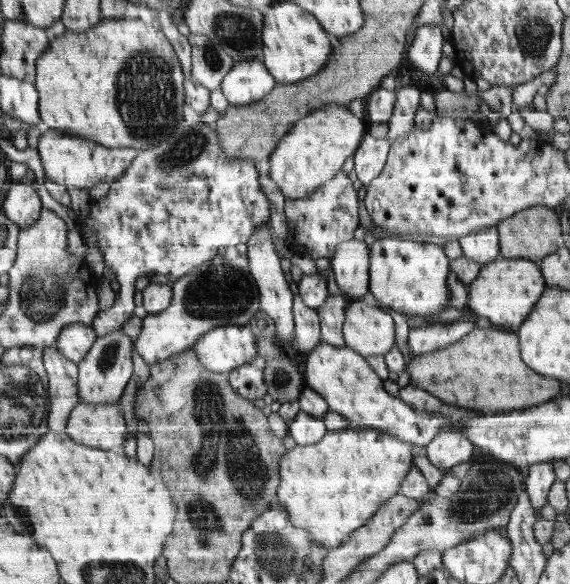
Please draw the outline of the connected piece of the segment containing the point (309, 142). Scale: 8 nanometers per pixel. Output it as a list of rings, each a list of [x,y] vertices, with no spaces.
[[[330,103],[296,122],[296,127],[291,128],[272,153],[268,172],[282,188],[285,198],[307,198],[342,172],[348,157],[359,150],[369,125],[366,117],[356,117],[348,106]]]

